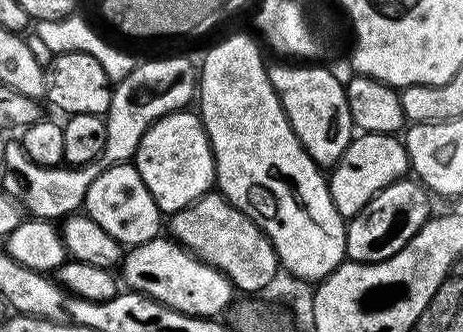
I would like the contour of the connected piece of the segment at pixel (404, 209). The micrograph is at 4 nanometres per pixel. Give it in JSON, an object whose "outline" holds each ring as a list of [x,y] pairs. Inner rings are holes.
{"outline":[[[403,178],[384,188],[368,204],[347,222],[346,256],[349,260],[382,262],[402,250],[430,220],[431,192],[418,180]]]}

